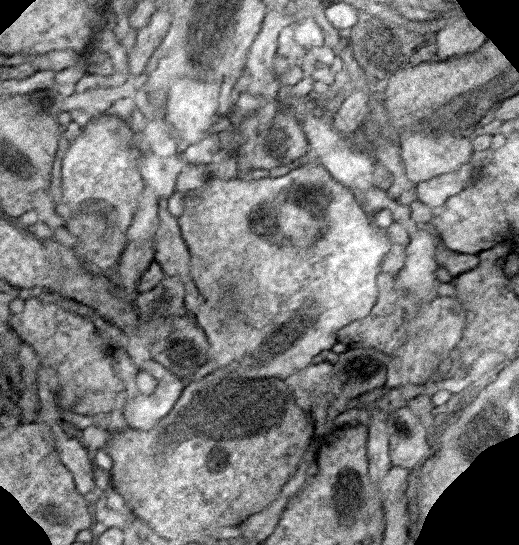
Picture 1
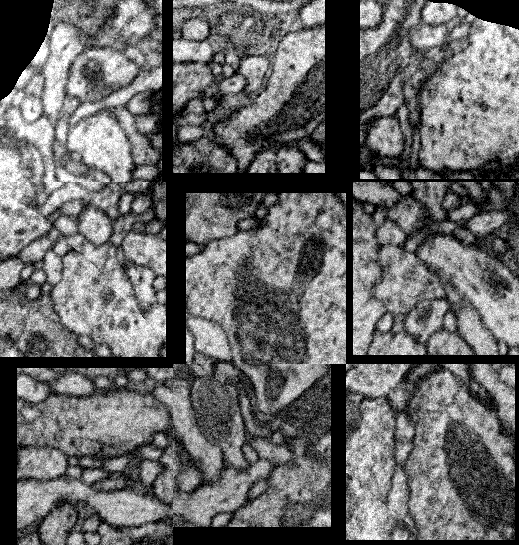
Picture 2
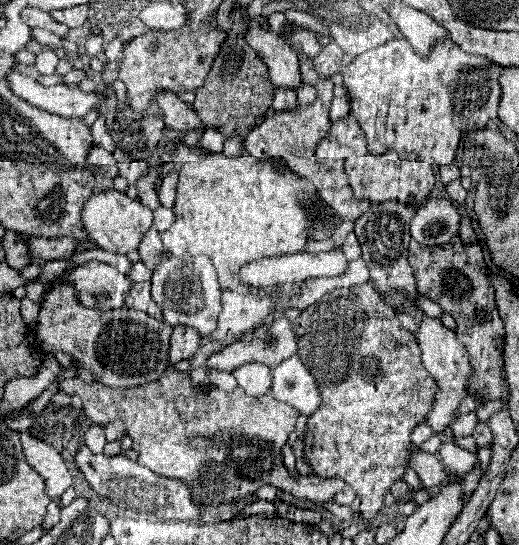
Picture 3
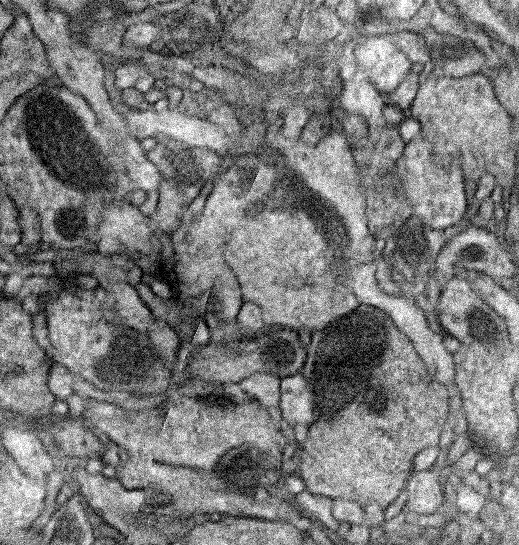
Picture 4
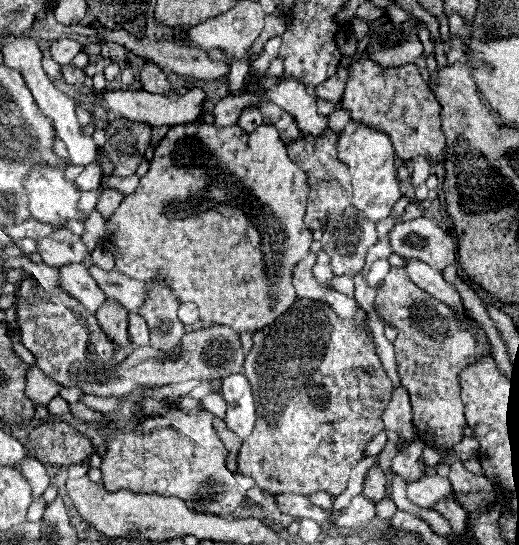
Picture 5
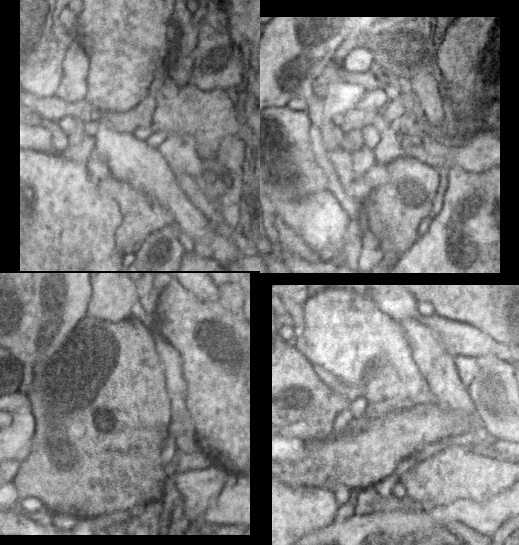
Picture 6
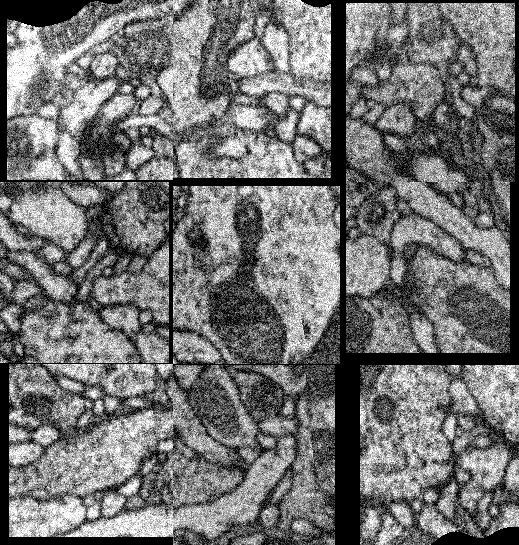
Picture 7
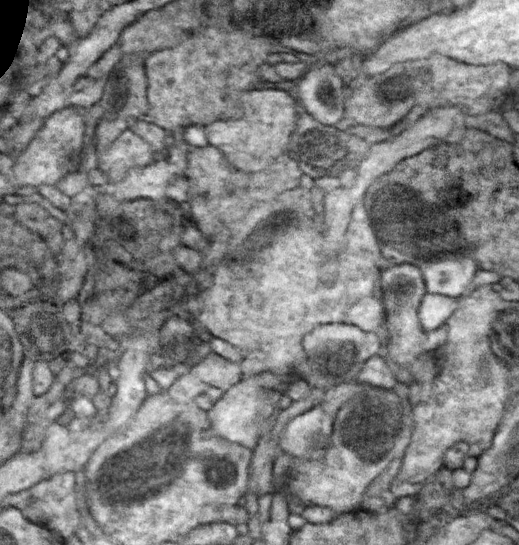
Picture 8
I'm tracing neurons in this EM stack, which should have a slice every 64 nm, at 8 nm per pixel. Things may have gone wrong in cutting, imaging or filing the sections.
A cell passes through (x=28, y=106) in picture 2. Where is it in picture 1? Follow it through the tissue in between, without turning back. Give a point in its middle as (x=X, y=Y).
(x=144, y=12)

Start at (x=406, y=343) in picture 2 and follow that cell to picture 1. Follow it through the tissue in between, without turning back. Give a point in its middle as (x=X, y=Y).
(x=314, y=381)

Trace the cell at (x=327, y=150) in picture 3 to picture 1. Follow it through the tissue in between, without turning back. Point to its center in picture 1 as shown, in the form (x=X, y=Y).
(x=438, y=327)

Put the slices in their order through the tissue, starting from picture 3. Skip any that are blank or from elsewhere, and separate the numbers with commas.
3, 8, 4, 5, 1, 6, 7, 2

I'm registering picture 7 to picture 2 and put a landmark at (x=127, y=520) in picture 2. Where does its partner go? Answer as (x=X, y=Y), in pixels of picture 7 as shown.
(x=163, y=531)

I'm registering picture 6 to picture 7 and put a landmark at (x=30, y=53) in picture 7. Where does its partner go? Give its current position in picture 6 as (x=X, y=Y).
(x=284, y=44)

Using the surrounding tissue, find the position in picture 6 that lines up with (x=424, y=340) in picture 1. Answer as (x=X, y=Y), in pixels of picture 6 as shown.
(x=178, y=190)

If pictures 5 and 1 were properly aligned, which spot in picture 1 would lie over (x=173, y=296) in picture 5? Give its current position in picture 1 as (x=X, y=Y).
(x=196, y=281)

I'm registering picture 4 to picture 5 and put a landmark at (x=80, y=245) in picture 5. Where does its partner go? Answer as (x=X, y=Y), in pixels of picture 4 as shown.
(x=136, y=270)

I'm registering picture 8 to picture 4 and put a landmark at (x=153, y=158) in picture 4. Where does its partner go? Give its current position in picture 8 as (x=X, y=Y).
(x=165, y=383)

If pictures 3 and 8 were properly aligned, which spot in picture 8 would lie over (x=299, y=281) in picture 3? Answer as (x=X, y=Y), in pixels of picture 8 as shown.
(x=348, y=244)

